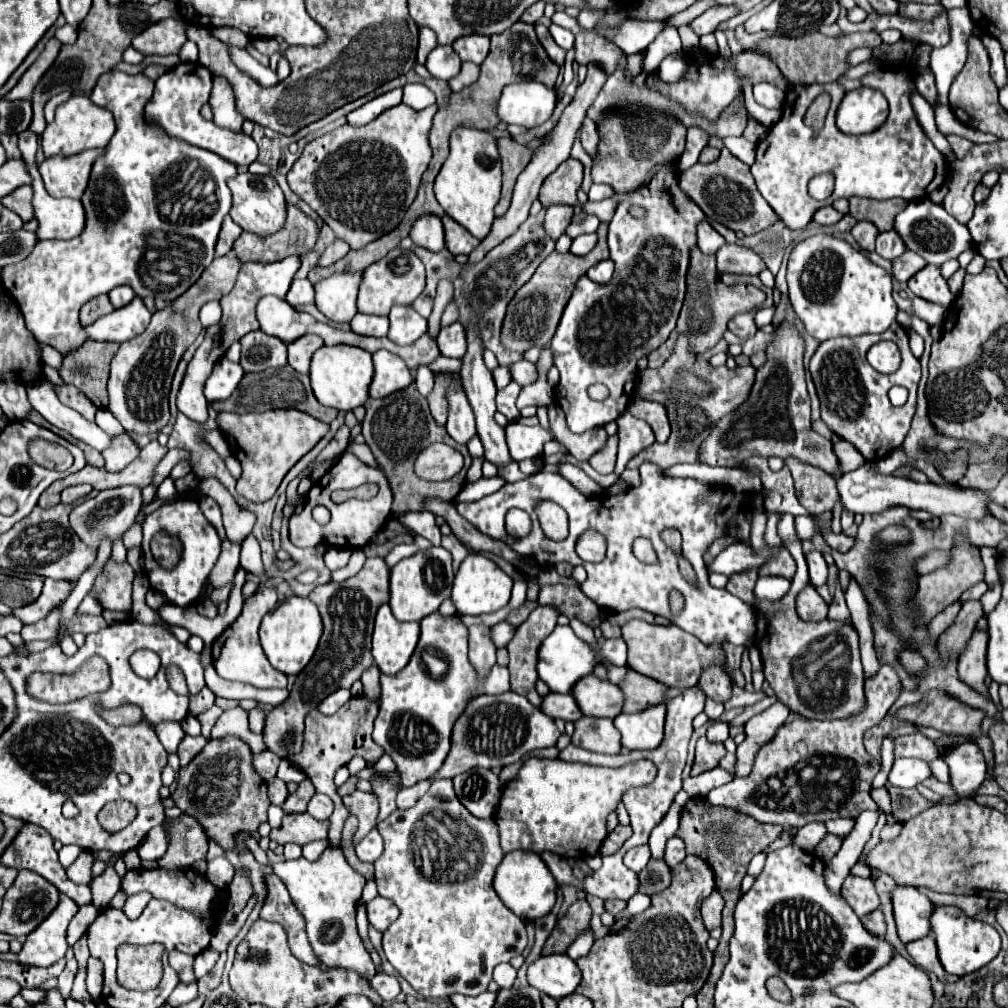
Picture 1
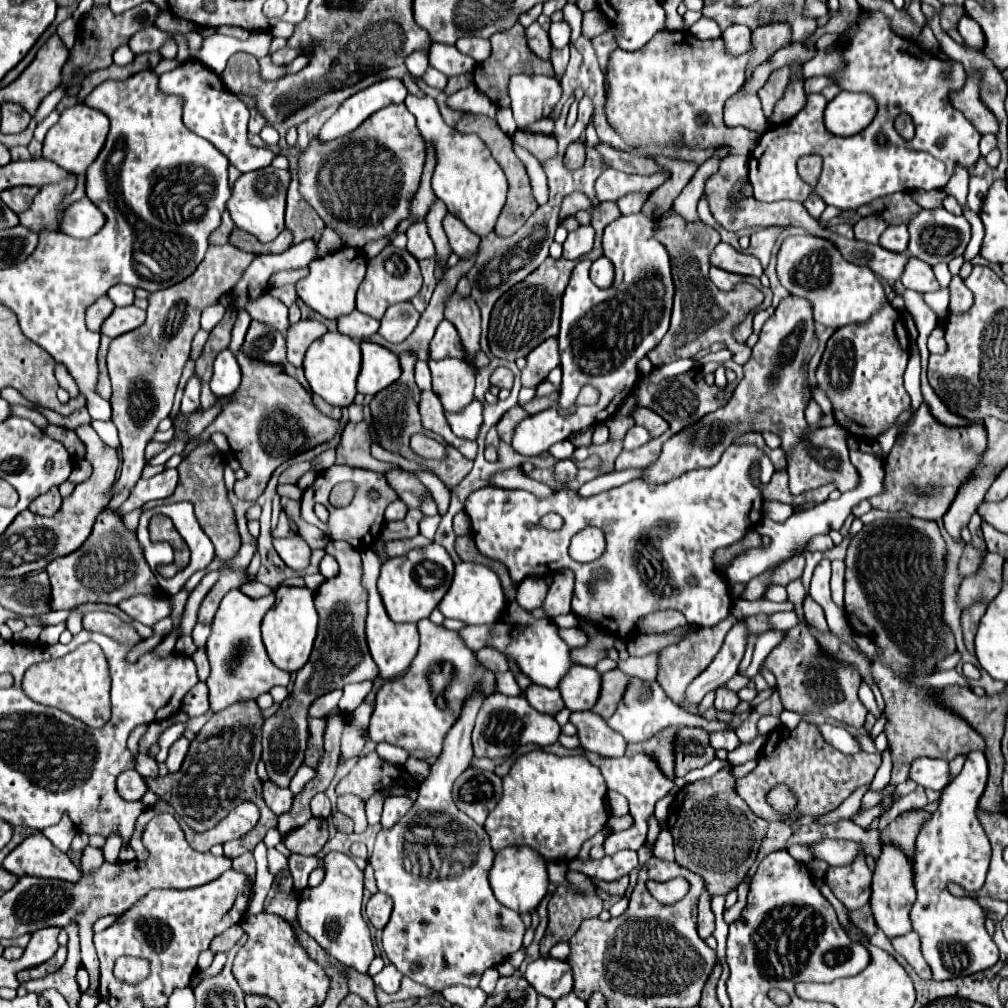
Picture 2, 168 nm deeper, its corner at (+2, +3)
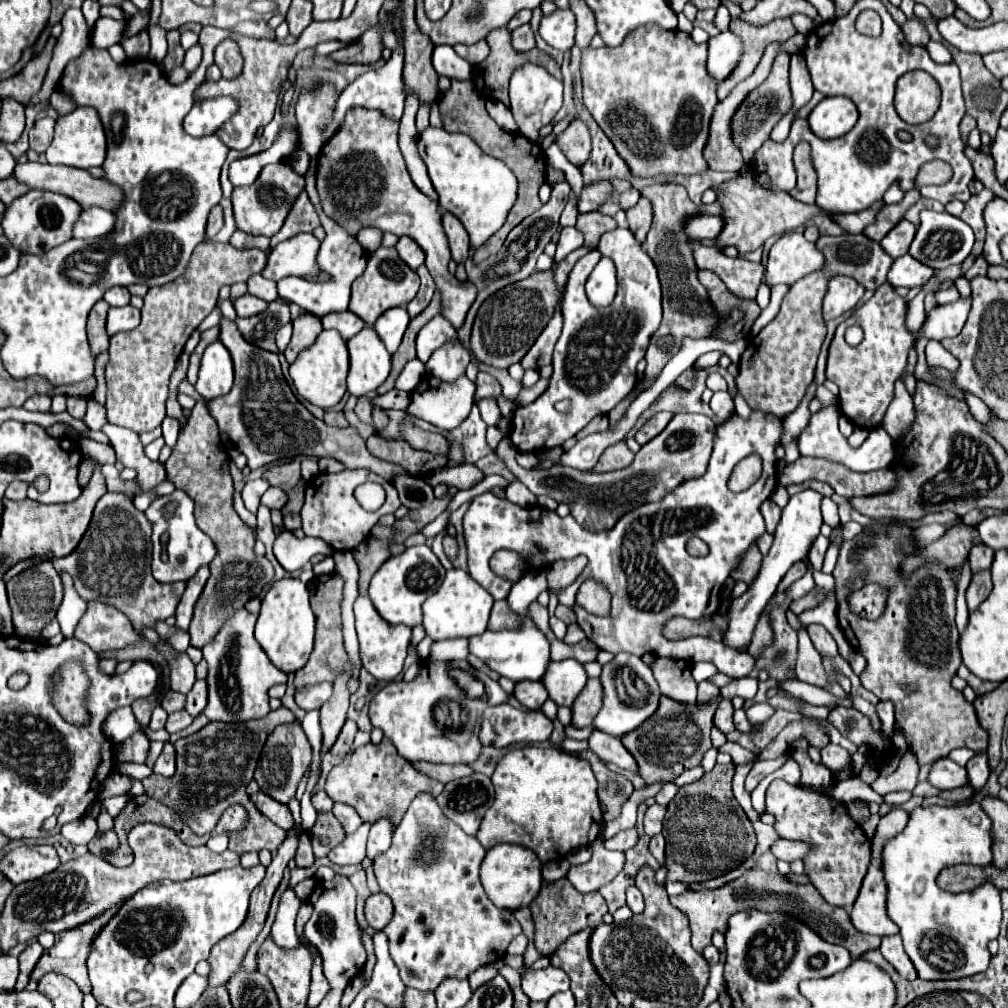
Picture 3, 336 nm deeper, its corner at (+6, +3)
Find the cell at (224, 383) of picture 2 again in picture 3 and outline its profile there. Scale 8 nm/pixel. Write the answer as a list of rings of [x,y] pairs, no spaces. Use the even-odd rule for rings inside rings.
[[[220,341],[210,343],[202,355],[202,365],[194,389],[206,401],[210,401],[214,397],[226,395],[232,387],[232,381],[234,381],[234,367],[228,349]]]

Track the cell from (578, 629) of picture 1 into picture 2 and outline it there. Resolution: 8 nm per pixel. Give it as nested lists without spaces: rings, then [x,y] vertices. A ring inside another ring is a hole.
[[[574,627],[574,629],[560,629],[560,637],[562,637],[572,649],[584,647],[584,645],[588,643],[588,635],[586,635],[582,629],[578,629],[578,627]]]

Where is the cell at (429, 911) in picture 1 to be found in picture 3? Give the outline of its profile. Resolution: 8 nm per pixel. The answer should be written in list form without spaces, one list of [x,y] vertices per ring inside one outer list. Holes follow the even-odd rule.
[[[420,793],[412,801],[404,819],[400,821],[392,837],[392,847],[376,857],[374,861],[376,879],[380,883],[380,889],[394,903],[394,917],[386,925],[384,933],[390,941],[390,955],[398,965],[400,977],[406,987],[414,987],[420,991],[434,991],[446,977],[466,979],[478,967],[502,959],[506,955],[508,943],[522,933],[520,923],[516,921],[512,911],[498,909],[496,905],[492,905],[492,901],[488,901],[482,889],[478,869],[484,855],[486,849],[480,845],[476,837],[466,835],[464,831],[460,831],[460,827],[450,823],[442,815],[432,795],[428,797],[428,793]],[[424,837],[432,837],[432,849],[436,849],[436,861],[432,861],[432,865],[420,865],[420,861],[416,861],[416,857],[420,857],[420,845],[424,845]]]

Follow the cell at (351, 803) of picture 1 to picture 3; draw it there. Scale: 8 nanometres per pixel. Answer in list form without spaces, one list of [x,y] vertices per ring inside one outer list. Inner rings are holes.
[[[334,803],[332,813],[334,813],[334,817],[342,823],[342,827],[344,827],[346,833],[354,833],[354,831],[362,825],[362,819],[356,815],[356,811],[354,811],[350,805]]]

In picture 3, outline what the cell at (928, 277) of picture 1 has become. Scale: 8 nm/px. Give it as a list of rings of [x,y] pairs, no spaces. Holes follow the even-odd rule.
[[[902,255],[892,263],[892,269],[888,271],[888,283],[892,287],[912,289],[912,287],[924,285],[932,275],[934,271],[928,265],[912,259],[910,255]]]

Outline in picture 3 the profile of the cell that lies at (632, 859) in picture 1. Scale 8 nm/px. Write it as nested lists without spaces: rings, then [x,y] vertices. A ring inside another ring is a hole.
[[[598,836],[592,843],[592,849],[594,855],[586,865],[570,867],[566,873],[566,879],[582,893],[596,891],[602,885],[610,883],[624,867],[624,853],[608,851],[601,837]]]

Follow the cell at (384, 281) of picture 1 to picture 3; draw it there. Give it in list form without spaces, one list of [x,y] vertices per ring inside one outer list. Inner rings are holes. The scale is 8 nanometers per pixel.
[[[378,247],[370,259],[368,259],[368,267],[364,271],[362,277],[358,277],[352,283],[352,299],[350,299],[350,311],[356,313],[358,317],[362,317],[362,321],[372,327],[376,323],[376,319],[392,309],[392,307],[406,307],[418,293],[420,287],[420,277],[416,275],[416,271],[412,271],[396,253],[394,247],[386,249],[386,247]]]

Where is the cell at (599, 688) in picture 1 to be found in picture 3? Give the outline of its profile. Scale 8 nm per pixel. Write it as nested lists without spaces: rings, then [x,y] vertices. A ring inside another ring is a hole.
[[[574,659],[564,661],[550,661],[544,677],[540,679],[548,691],[548,697],[556,705],[570,707],[578,693],[586,685],[586,671]]]

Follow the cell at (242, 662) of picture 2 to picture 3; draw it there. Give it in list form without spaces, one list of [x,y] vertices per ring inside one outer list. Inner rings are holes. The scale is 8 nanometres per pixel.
[[[240,609],[226,621],[216,639],[202,649],[204,659],[208,661],[208,705],[204,715],[210,721],[240,723],[266,717],[270,711],[268,689],[276,683],[286,683],[286,675],[268,661],[266,653],[254,639],[254,623],[256,615]],[[234,707],[238,707],[238,713],[234,713]]]

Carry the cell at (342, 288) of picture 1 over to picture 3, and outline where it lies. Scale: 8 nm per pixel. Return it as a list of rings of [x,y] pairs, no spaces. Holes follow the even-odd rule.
[[[306,175],[306,193],[312,201],[312,205],[316,207],[322,227],[326,231],[326,239],[320,245],[320,253],[318,253],[318,265],[324,273],[328,273],[332,279],[330,281],[310,281],[304,277],[284,277],[278,281],[278,293],[282,299],[300,305],[304,311],[314,313],[316,317],[324,317],[328,313],[334,311],[346,311],[348,309],[348,301],[350,301],[350,285],[354,279],[358,279],[364,269],[366,269],[366,261],[368,261],[368,253],[362,249],[362,245],[356,241],[356,237],[352,237],[346,229],[340,229],[338,223],[334,223],[320,207],[320,197],[316,197],[316,187],[314,187],[314,177]]]

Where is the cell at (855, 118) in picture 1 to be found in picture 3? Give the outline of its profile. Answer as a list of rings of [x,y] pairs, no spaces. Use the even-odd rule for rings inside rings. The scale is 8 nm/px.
[[[824,97],[808,115],[810,131],[820,139],[846,135],[858,121],[858,109],[848,97]]]

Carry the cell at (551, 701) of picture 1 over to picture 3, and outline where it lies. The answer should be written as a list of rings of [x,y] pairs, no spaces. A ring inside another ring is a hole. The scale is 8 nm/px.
[[[518,681],[514,687],[514,697],[528,709],[540,709],[548,699],[548,693],[540,681]]]

